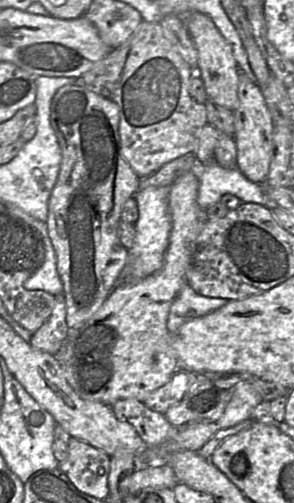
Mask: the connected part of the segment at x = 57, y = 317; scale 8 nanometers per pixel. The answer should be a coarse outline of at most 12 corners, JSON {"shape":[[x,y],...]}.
{"shape":[[66,303],[56,304],[30,344],[56,356],[70,328]]}

